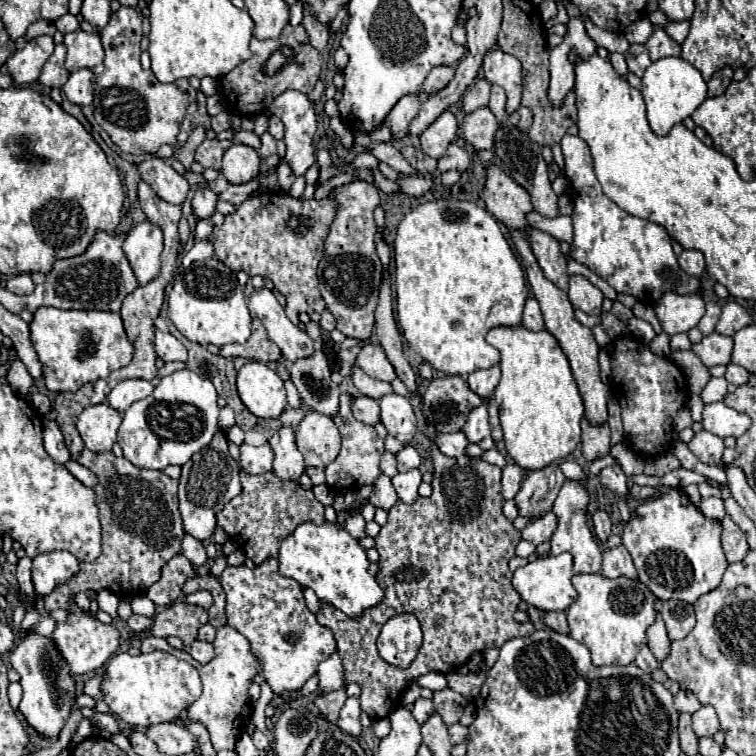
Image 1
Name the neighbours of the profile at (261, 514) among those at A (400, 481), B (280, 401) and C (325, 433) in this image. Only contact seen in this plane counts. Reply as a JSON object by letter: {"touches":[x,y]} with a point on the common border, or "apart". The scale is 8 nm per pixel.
{"A":"apart","B":"apart","C":"apart"}

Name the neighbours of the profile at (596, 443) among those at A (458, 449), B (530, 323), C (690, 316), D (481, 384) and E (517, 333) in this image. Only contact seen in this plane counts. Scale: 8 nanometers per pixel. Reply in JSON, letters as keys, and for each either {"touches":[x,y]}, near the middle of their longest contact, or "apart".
{"A":"apart","B":"apart","C":"apart","D":"apart","E":{"touches":[581,431]}}

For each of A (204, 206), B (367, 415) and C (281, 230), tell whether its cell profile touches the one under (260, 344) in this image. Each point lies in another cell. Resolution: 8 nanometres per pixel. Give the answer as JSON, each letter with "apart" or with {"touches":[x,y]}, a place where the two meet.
{"A":"apart","B":"apart","C":"apart"}

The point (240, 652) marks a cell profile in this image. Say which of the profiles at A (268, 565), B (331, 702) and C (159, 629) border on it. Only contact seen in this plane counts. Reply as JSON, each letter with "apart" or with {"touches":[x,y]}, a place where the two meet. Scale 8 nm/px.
{"A":{"touches":[248,644]},"B":"apart","C":{"touches":[157,636]}}

